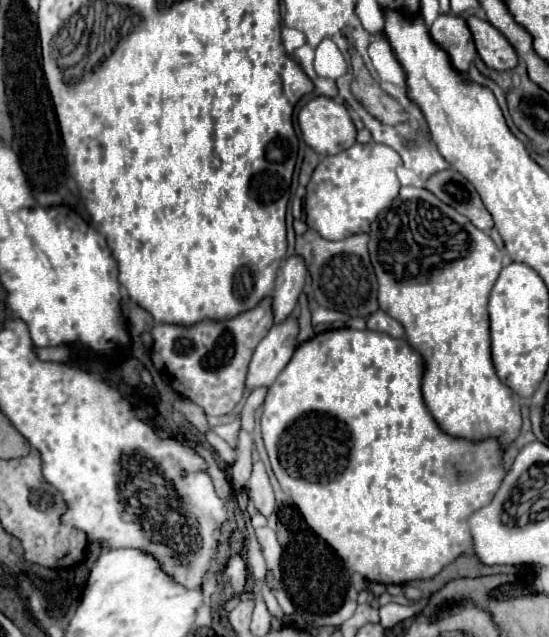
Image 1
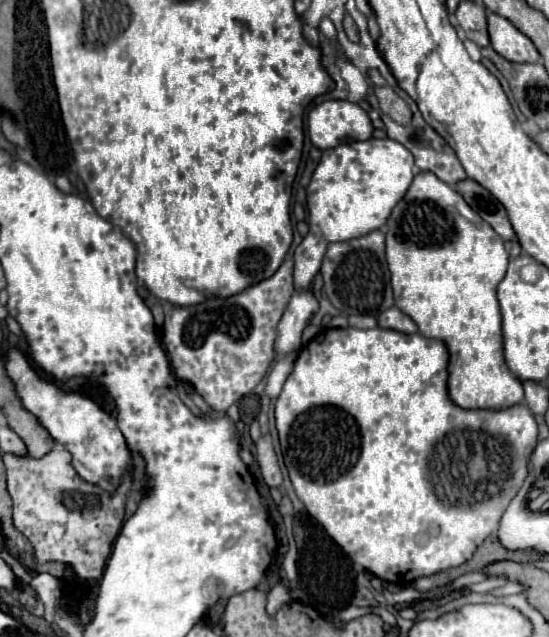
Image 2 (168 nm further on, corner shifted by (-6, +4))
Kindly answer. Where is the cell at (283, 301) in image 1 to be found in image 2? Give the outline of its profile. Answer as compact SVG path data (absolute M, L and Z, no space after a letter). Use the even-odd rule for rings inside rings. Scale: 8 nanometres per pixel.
M368 139L350 141L334 149L326 149L312 181L306 189L308 195L308 235L294 253L294 287L310 287L314 275L320 271L328 243L350 241L370 231L380 229L396 203L406 195L414 173L414 155L394 139Z

